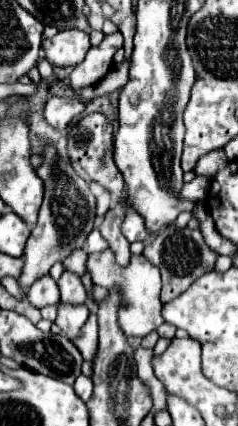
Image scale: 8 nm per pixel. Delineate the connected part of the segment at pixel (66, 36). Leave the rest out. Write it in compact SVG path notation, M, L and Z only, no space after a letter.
M62 30L50 40L42 40L46 58L54 66L76 66L90 50L90 36L82 30Z

